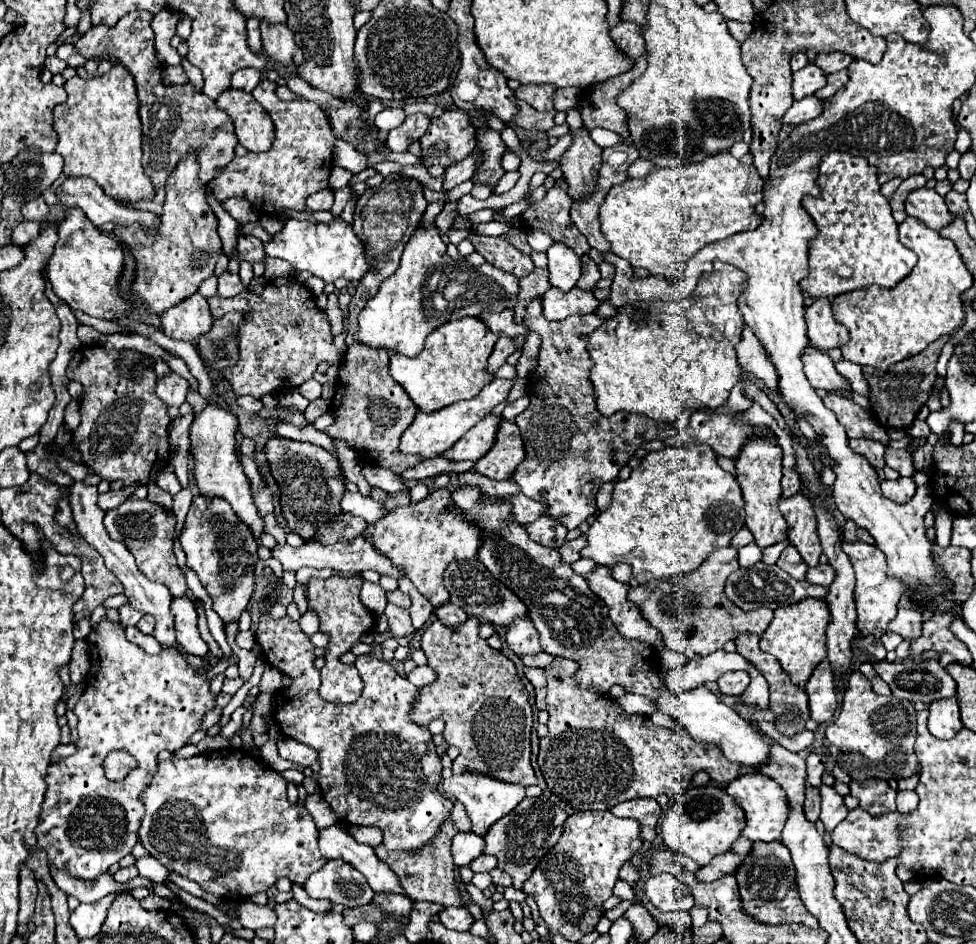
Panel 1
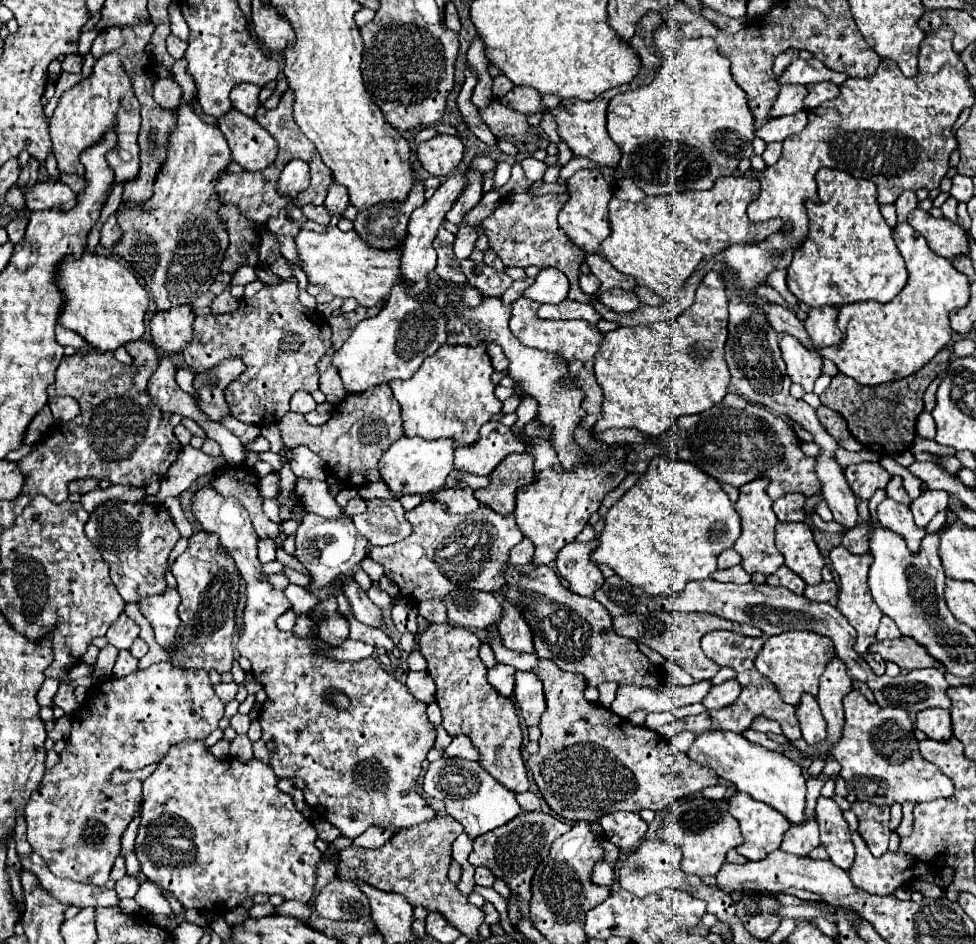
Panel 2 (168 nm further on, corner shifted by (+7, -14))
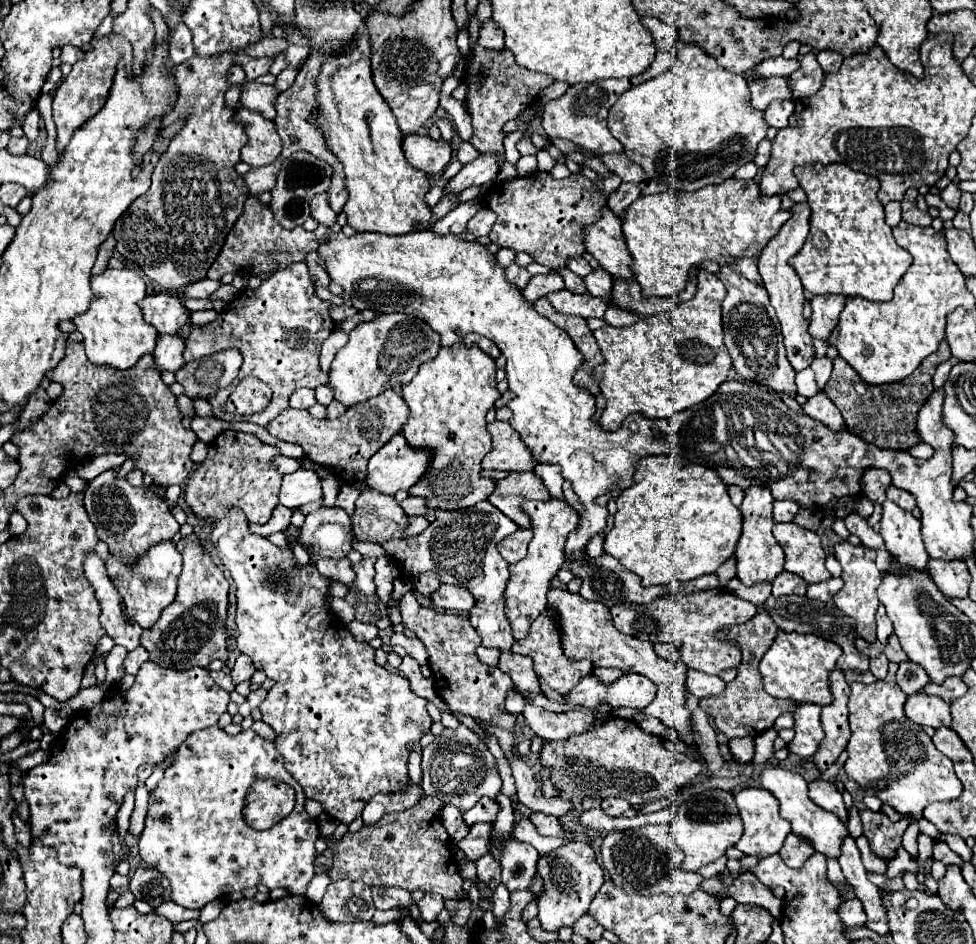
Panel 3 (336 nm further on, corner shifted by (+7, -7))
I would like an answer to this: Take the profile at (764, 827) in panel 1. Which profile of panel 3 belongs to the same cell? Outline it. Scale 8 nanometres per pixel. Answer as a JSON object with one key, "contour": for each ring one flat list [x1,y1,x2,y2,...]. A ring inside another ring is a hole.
{"contour":[[743,788,735,794,735,802,745,824,745,834,735,846,747,856,765,858,765,856,777,854,783,848,787,834,791,832,791,824,779,816,779,800,765,788]]}

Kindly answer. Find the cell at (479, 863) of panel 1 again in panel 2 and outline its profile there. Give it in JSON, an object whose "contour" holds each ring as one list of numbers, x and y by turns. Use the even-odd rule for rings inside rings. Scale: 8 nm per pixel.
{"contour":[[477,867,477,869,475,869,475,883,477,883,477,885,491,887,493,881,495,881,495,877,493,877,493,873,491,873,489,869,485,869,485,867]]}

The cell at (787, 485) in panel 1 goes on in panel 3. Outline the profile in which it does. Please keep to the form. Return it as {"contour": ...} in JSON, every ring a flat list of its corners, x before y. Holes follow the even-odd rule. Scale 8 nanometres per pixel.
{"contour":[[793,500,775,502,775,506,773,506,773,520,775,522,791,522,797,512,799,512,799,508,797,508,797,504,793,504]]}

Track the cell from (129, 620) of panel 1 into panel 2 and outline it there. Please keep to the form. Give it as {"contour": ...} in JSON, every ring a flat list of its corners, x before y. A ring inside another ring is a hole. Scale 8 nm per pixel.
{"contour":[[121,613,119,619,109,627,105,637,117,649,129,649,131,643,137,639,137,635,139,635,139,627,125,613]]}

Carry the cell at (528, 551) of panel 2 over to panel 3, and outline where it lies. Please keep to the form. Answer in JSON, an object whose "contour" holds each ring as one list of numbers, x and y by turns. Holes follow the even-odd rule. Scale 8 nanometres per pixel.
{"contour":[[515,530,511,536,503,538,499,544,497,544,497,550,501,552,501,556,509,562,509,564,515,564,519,560,525,558,527,554,527,544,531,540,531,530]]}

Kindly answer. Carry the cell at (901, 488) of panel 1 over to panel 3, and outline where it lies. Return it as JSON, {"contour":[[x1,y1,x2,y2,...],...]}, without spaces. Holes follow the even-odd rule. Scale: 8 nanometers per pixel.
{"contour":[[887,500,881,518,881,536,885,540,887,552,891,552,891,556,895,556,901,566,927,570,929,554,925,552,919,528,921,522,911,512,905,512]]}

